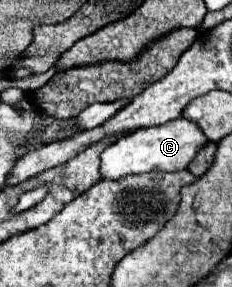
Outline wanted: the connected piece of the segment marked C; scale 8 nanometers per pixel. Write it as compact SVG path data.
M183 117L173 119L163 125L153 125L145 129L137 129L131 135L119 139L119 143L113 143L109 149L103 151L101 155L101 179L121 179L125 175L135 175L135 173L147 173L147 171L179 171L187 169L193 155L201 147L205 147L209 139L201 131L197 123L191 123Z

